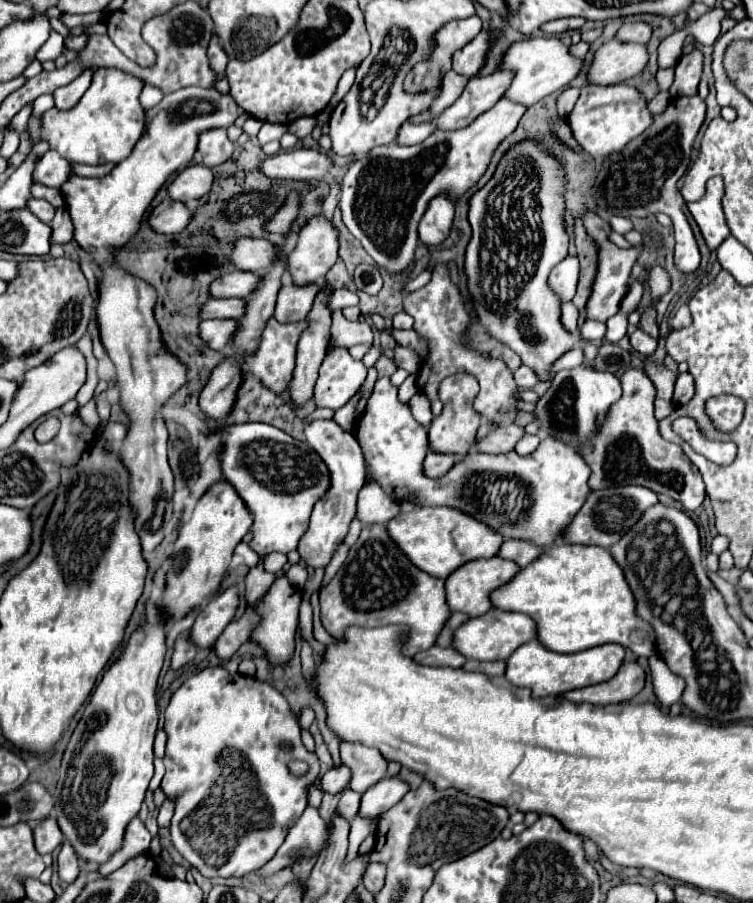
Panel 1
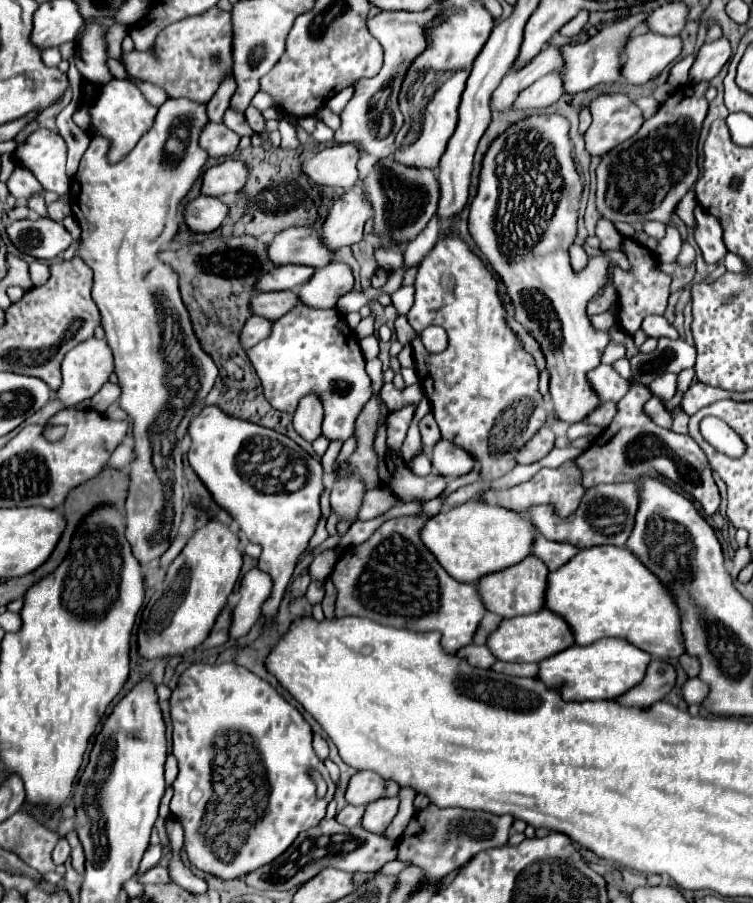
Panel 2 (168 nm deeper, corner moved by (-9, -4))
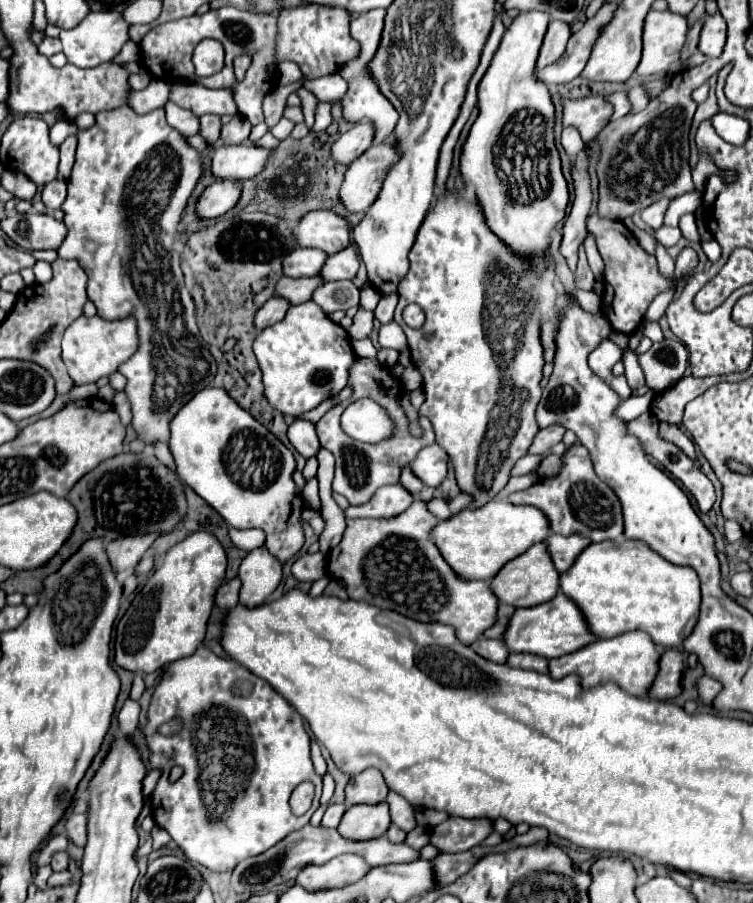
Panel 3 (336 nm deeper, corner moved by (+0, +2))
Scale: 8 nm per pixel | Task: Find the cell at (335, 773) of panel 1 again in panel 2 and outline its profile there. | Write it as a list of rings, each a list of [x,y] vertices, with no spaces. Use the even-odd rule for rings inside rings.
[[[363,770],[363,772],[357,772],[351,776],[347,792],[345,792],[345,800],[349,804],[355,804],[355,806],[369,804],[369,802],[381,798],[383,790],[385,790],[383,778],[377,772]]]

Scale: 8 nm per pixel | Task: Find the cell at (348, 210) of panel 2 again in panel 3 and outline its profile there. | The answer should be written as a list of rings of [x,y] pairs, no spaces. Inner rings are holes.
[[[392,136],[392,140],[368,148],[358,160],[354,160],[354,164],[348,166],[340,188],[340,198],[348,212],[364,212],[374,204],[382,188],[382,180],[386,178],[386,172],[390,172],[390,164],[398,160],[398,152],[400,148],[394,144]]]

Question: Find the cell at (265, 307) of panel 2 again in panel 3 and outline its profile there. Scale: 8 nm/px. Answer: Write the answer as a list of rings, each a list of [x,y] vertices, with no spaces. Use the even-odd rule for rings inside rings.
[[[304,276],[304,278],[282,278],[276,286],[276,294],[288,298],[292,304],[308,302],[316,288],[324,284],[322,276]]]

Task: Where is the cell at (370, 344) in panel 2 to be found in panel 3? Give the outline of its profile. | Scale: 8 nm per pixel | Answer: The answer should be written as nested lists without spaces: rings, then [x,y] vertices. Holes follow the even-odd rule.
[[[358,310],[358,314],[354,316],[354,324],[348,328],[350,338],[368,338],[372,332],[372,320],[374,314],[370,310]]]

